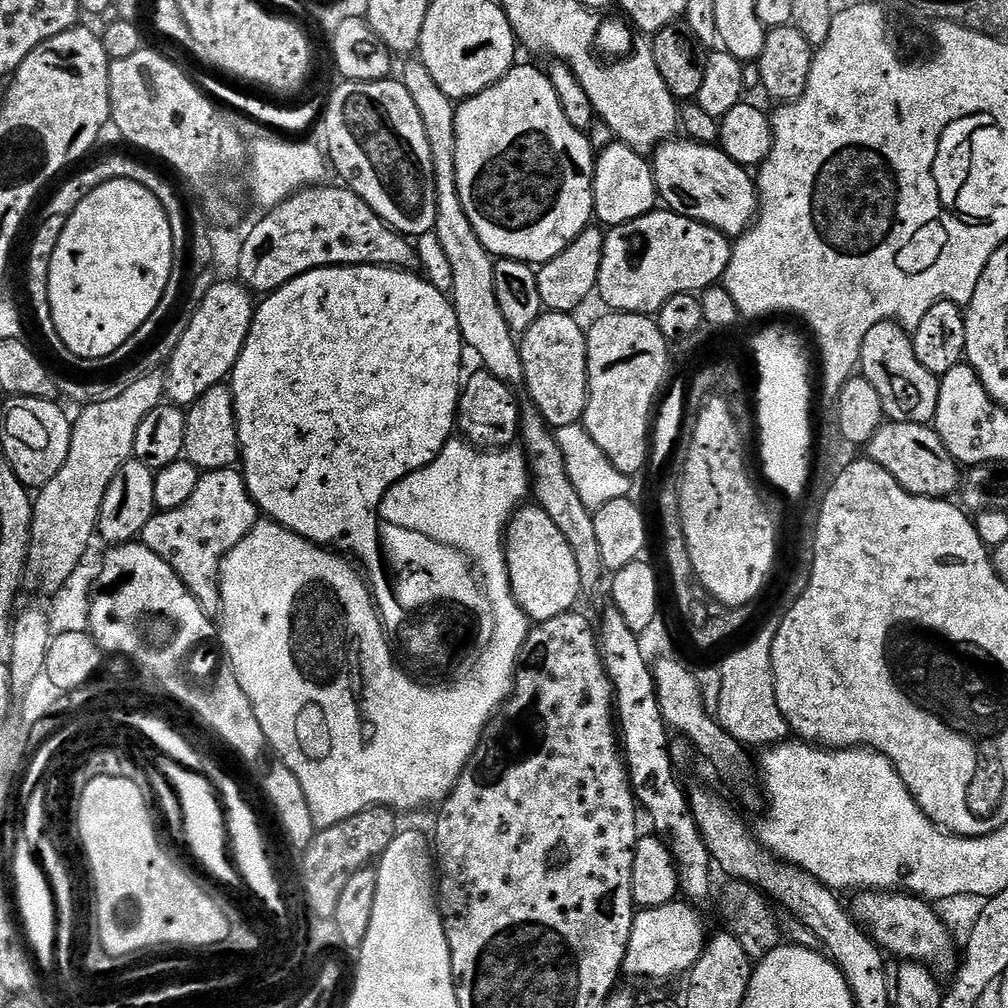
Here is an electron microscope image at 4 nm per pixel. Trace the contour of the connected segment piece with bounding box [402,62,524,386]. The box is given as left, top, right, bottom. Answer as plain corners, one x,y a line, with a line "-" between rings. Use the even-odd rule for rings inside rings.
419,62
408,64
404,68
402,82
406,90
410,90
410,98
414,98
414,106
418,106
418,114
422,114
422,124
426,126
426,136
430,138
430,152
434,158
434,178
438,194
438,218
435,233
446,258
453,271
450,299
458,314
460,337
465,345
474,347
482,354
483,371
489,372
503,384
520,386
524,383
524,367
517,337
512,328
502,318
502,310
498,307
498,294
494,290
494,274
496,266
492,253
482,246
478,234
474,234
474,226
470,226
470,218
466,216
466,206
462,206
462,198
458,194
456,181
456,110
457,105
449,96
442,94
442,86
430,78
430,70

